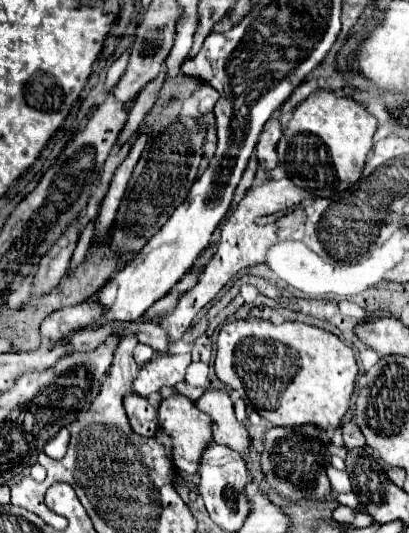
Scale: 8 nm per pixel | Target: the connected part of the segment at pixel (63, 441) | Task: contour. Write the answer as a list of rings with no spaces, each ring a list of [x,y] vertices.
[[[62,431],[44,447],[44,453],[54,457],[54,459],[60,459],[66,453],[66,449],[68,449],[68,441],[70,441],[70,433]]]

